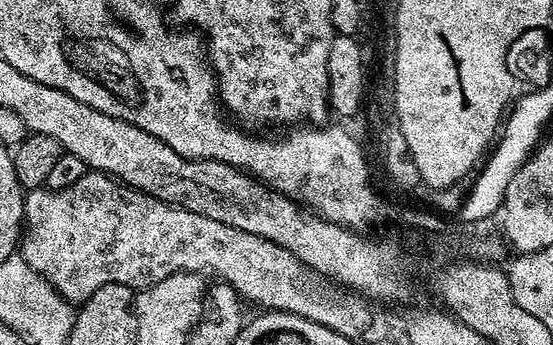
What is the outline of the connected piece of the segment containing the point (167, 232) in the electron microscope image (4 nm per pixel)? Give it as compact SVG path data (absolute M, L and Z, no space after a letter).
M88 172L81 180L77 180L77 184L73 184L64 190L40 188L30 191L24 197L21 257L43 278L49 280L55 291L72 304L82 304L89 296L93 296L93 292L97 292L97 288L101 288L105 284L125 284L131 287L132 291L138 292L146 290L148 286L157 284L174 274L197 274L200 272L207 276L216 274L214 276L216 279L229 283L248 303L250 303L249 301L256 302L259 308L284 310L290 314L297 314L301 304L305 304L305 306L307 304L315 304L315 300L317 298L325 298L327 292L337 292L337 294L341 292L341 296L349 296L352 293L350 289L344 288L342 285L316 274L314 270L311 270L297 256L293 256L293 252L281 248L273 240L265 240L261 236L253 236L253 232L241 232L241 228L233 228L229 224L221 224L221 220L209 220L209 216L197 216L197 212L189 212L180 206L170 206L168 202L157 200L153 196L146 194L143 190L135 190L132 186L127 186L126 183L120 182L118 178L112 178L109 174L98 172Z

